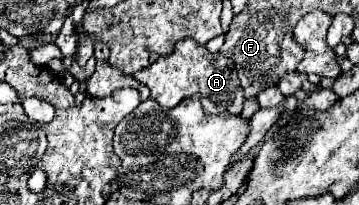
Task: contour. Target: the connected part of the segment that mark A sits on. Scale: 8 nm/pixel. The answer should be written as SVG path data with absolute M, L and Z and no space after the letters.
M181 39L169 57L157 59L147 69L137 71L133 77L151 89L151 99L155 99L163 109L171 109L179 101L193 95L201 97L205 113L219 113L229 117L239 115L243 109L243 89L239 85L233 63L221 53L209 53L193 39Z

